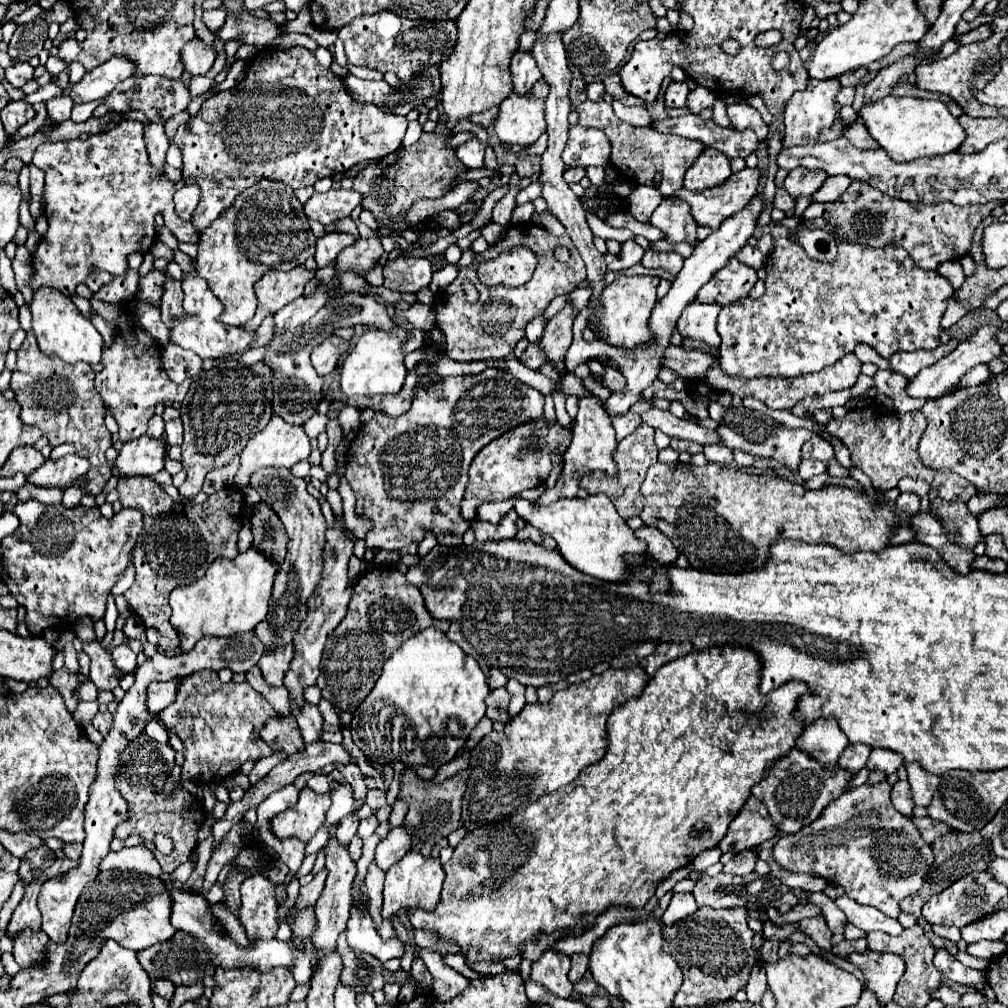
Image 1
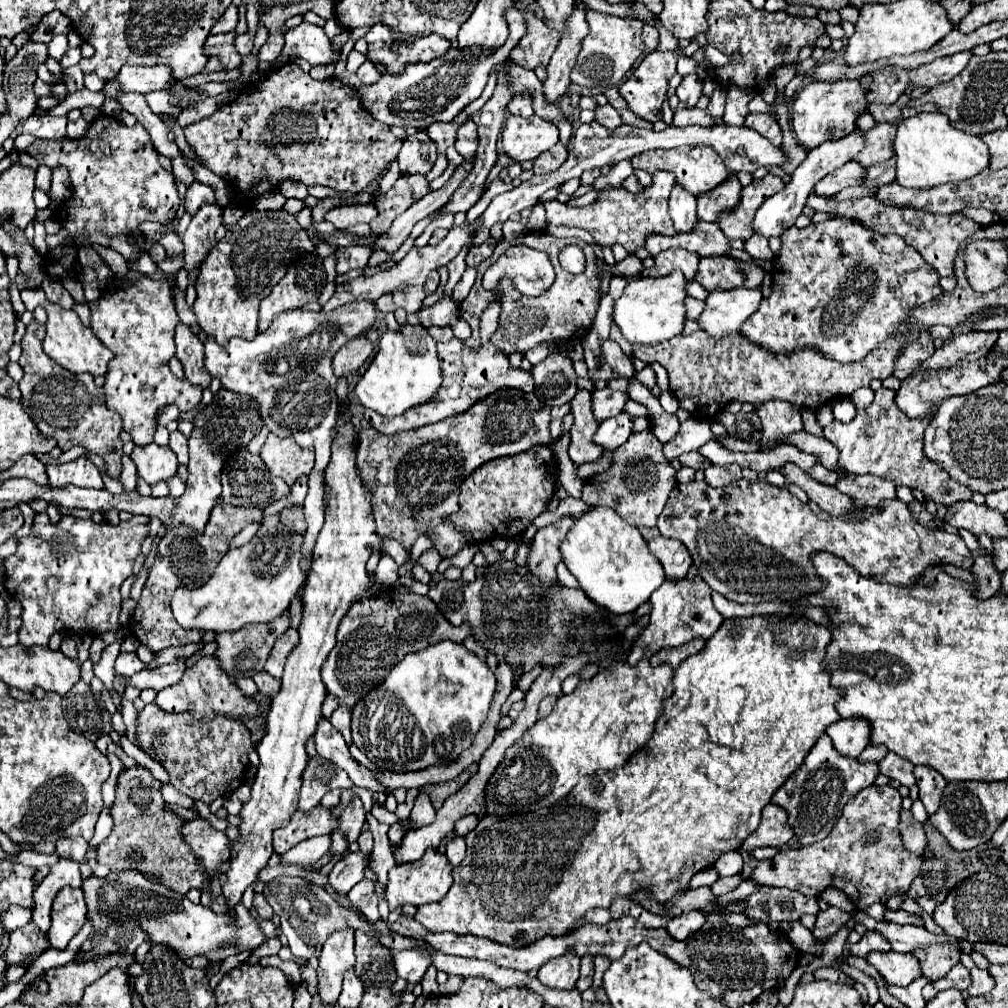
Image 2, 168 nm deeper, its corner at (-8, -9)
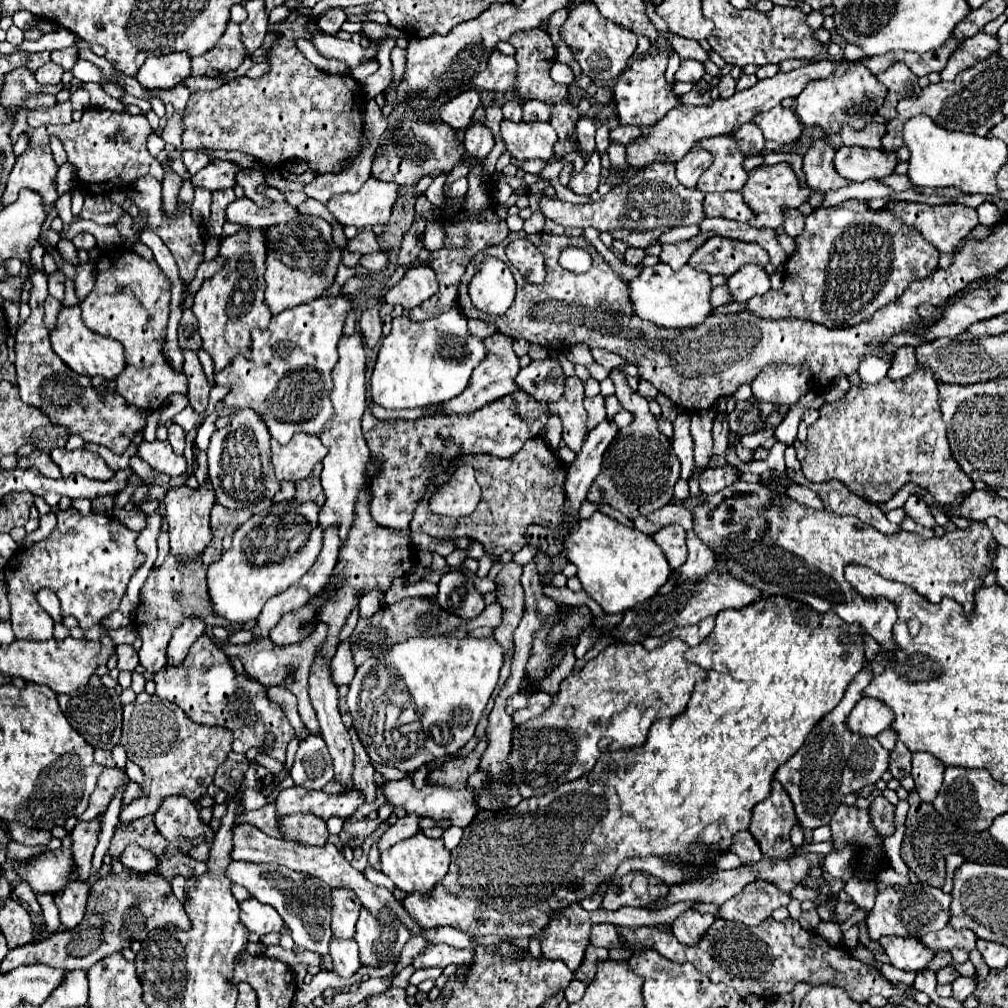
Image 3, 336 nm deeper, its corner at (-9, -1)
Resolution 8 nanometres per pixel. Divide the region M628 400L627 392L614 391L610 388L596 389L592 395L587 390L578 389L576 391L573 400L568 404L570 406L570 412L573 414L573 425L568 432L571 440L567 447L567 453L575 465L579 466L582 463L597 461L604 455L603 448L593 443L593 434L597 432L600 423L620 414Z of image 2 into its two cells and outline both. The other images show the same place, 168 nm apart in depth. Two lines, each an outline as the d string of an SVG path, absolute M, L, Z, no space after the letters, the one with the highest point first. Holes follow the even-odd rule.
M610 388L596 389L591 399L591 410L595 421L600 424L610 417L617 416L628 400L627 392L614 391Z
M578 389L573 400L568 404L573 414L573 425L569 430L571 437L567 453L575 465L597 461L603 453L601 446L593 443L593 434L600 426L591 410L592 395L589 391Z

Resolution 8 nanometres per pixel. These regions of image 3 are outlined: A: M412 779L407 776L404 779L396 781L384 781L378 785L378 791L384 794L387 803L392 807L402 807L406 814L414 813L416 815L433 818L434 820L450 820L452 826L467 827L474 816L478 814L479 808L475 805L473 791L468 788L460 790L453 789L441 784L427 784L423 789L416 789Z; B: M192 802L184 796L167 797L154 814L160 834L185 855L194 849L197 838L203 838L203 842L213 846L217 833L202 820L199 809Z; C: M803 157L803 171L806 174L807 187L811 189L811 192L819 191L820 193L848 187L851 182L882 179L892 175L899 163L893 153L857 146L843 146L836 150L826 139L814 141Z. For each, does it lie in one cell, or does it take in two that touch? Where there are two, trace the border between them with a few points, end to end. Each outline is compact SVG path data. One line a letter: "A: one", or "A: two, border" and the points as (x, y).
A: one
B: one
C: two, border (837, 150), (832, 159), (833, 166), (838, 173), (850, 182)

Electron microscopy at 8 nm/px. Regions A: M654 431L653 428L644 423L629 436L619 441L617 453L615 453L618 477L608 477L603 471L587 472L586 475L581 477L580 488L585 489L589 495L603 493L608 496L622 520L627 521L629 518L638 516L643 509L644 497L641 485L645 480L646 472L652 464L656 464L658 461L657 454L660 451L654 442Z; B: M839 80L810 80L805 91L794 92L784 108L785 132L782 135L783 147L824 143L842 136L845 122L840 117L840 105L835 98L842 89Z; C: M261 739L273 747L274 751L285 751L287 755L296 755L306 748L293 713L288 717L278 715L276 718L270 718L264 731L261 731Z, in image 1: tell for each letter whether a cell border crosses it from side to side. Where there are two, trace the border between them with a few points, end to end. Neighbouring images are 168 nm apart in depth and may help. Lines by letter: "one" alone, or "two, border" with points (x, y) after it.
A: one
B: one
C: one

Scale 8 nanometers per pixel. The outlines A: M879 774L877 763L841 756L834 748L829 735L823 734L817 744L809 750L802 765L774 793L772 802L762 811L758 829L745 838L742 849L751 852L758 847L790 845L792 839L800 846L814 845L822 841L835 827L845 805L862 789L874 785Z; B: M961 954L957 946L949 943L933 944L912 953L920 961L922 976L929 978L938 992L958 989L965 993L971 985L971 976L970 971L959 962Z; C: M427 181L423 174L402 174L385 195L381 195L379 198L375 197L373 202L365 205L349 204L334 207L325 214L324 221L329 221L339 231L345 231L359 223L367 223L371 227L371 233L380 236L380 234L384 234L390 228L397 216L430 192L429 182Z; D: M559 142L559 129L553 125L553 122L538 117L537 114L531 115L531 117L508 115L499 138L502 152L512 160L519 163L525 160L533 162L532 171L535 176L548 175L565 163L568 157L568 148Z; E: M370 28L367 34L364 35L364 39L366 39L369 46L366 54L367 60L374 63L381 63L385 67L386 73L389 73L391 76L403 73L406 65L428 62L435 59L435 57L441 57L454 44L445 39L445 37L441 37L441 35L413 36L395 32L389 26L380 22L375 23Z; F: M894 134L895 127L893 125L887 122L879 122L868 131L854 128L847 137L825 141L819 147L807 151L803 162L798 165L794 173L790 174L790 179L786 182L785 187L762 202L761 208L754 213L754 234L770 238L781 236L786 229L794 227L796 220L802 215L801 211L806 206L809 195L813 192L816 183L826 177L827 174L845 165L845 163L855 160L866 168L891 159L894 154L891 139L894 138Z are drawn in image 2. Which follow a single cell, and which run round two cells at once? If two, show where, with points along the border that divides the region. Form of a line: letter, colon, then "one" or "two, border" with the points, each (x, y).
A: two, border (771, 802), (775, 802), (785, 809), (787, 822), (792, 829), (794, 838)
B: two, border (959, 962), (943, 976), (931, 982)
C: two, border (373, 201), (377, 214), (367, 223)
D: two, border (558, 143), (544, 150), (532, 161)
E: one
F: two, border (864, 131), (864, 145), (853, 159)

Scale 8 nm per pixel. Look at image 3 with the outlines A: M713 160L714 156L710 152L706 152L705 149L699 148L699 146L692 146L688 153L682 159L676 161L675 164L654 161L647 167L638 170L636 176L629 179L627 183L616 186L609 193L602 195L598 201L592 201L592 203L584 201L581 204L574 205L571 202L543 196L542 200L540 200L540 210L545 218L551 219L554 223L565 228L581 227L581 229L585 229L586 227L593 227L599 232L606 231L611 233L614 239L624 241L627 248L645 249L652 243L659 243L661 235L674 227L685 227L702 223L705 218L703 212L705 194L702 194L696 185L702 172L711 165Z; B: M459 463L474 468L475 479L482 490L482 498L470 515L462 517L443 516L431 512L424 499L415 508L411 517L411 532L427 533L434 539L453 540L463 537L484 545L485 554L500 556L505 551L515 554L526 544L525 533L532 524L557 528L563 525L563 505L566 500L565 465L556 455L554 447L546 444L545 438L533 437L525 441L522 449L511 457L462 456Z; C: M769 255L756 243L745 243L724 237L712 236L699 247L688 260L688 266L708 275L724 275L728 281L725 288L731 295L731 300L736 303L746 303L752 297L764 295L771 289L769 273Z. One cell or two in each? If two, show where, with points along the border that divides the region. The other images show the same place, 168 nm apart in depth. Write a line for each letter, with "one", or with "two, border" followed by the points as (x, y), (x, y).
A: two, border (675, 164), (674, 175), (677, 180), (684, 187), (695, 187)
B: one
C: two, border (766, 268), (760, 267), (757, 264), (744, 264), (728, 278)

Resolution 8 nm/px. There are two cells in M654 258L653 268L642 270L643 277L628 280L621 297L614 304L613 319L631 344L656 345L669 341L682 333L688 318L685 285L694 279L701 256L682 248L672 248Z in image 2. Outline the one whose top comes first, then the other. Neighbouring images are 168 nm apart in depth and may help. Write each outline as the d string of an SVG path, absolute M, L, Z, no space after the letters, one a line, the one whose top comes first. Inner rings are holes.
M672 248L659 253L654 258L653 268L642 270L644 276L664 277L664 275L672 273L673 270L678 270L687 280L692 281L697 273L701 256L682 248Z
M673 270L664 277L643 276L628 280L613 310L613 319L624 338L631 344L656 345L681 334L688 318L685 304L688 296L685 288L687 282L686 277L678 270Z

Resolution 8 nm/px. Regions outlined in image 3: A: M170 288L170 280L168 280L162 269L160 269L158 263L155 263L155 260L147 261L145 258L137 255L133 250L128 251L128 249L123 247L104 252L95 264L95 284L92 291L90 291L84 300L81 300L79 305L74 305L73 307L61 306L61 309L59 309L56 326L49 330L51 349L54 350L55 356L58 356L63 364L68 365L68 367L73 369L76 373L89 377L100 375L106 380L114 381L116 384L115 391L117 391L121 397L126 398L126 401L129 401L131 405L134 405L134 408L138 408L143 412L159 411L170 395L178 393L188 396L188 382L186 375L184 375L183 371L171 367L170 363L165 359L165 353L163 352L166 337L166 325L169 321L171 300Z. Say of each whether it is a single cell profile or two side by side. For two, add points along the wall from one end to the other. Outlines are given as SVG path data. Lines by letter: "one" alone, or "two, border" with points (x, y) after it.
A: two, border (79, 305), (81, 321), (87, 328), (115, 338), (122, 345), (125, 364), (111, 380)

